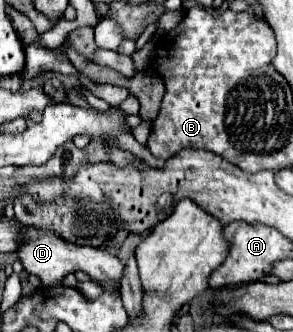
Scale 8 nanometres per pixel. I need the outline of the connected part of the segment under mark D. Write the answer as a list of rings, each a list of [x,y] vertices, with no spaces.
[[[30,228],[24,234],[24,242],[18,250],[18,258],[22,262],[22,266],[26,268],[26,272],[36,274],[42,280],[42,286],[54,286],[60,284],[62,278],[70,272],[82,270],[86,272],[94,282],[106,284],[106,282],[120,282],[124,276],[124,264],[120,262],[118,256],[112,256],[110,252],[106,252],[104,248],[92,248],[92,246],[76,246],[72,242],[62,240],[58,234],[50,232],[50,230],[38,230],[38,228]]]

